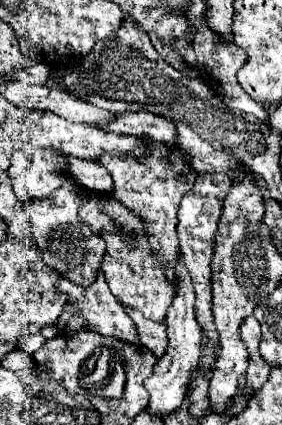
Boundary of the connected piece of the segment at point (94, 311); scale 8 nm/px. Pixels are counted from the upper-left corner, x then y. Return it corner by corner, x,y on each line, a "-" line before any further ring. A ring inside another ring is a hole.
98,273
98,279
96,279
90,287
80,287
80,285
70,283
68,279
60,279
58,289
60,289
62,293
66,293
72,303
76,303
76,307
82,311
84,319
88,321
88,329
92,329
92,331
96,331
96,333
100,333
100,335
114,337
114,339
120,339
120,341
124,341
124,343
136,345
138,349
142,347
134,321
132,321
132,319
128,317
128,313
124,311
124,305
120,305
120,301
116,301
116,297
112,297
112,293
110,293
110,289
108,289
108,285
106,285
106,281
104,281
104,273

